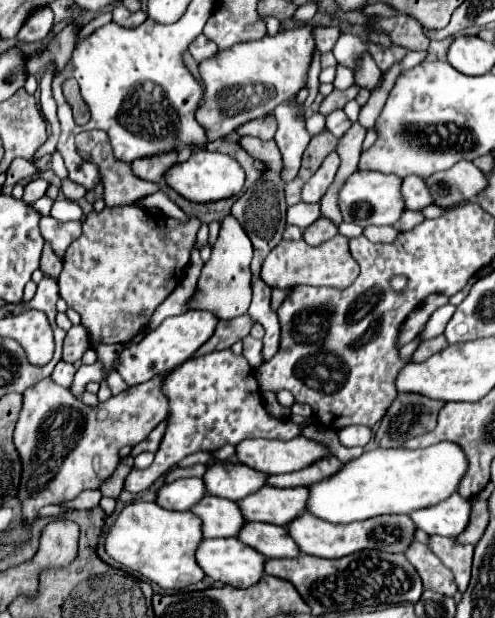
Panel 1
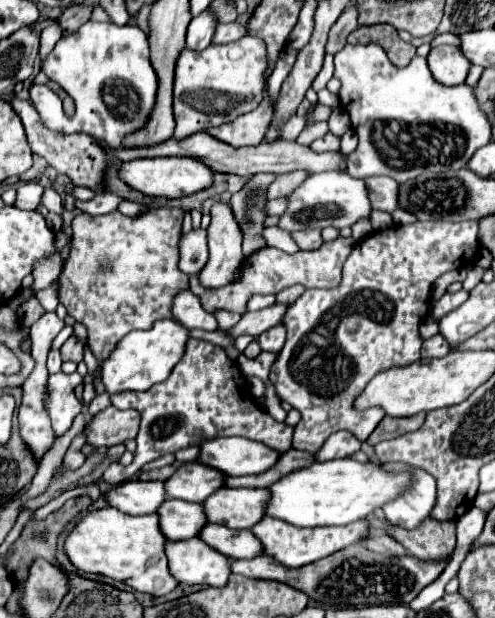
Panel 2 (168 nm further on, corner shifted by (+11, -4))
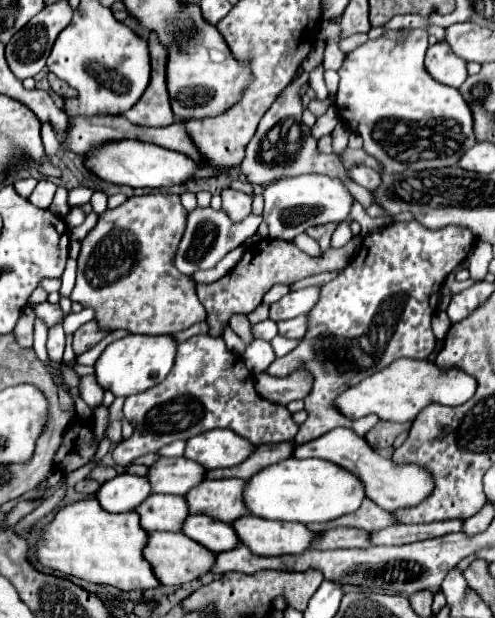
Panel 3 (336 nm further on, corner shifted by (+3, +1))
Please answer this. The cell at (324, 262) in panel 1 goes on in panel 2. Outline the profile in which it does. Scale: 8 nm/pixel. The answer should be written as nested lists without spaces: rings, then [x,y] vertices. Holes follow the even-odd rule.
[[[336,238],[334,242],[324,242],[318,250],[312,252],[296,252],[296,254],[286,254],[276,248],[262,248],[242,262],[240,270],[240,280],[234,280],[222,288],[204,288],[198,282],[198,276],[190,276],[190,290],[200,298],[200,304],[206,312],[214,314],[216,310],[228,310],[228,312],[238,312],[246,314],[246,304],[254,294],[278,294],[280,290],[302,284],[306,288],[332,288],[340,284],[340,274],[342,266],[352,252],[352,240],[350,238]]]

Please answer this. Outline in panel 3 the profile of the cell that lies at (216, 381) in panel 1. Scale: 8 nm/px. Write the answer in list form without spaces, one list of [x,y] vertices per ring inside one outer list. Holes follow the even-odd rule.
[[[194,335],[180,343],[174,369],[168,377],[144,393],[126,397],[124,417],[132,423],[134,435],[112,451],[114,463],[120,469],[126,469],[136,457],[156,453],[178,439],[188,441],[210,429],[232,429],[254,445],[294,441],[298,433],[292,413],[284,405],[264,401],[256,393],[254,375],[246,369],[242,357],[234,355],[222,337],[212,335]]]

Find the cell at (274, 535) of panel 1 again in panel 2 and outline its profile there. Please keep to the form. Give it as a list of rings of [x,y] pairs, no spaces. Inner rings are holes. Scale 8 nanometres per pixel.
[[[208,524],[200,530],[198,538],[220,554],[238,560],[238,558],[256,558],[262,554],[256,536],[248,530],[230,530],[226,526]]]

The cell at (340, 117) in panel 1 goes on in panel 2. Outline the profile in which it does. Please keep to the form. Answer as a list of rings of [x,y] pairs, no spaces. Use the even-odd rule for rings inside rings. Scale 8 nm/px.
[[[312,122],[312,124],[306,124],[306,128],[296,138],[296,142],[298,144],[312,144],[316,138],[324,136],[326,132],[328,132],[328,124],[326,122]]]

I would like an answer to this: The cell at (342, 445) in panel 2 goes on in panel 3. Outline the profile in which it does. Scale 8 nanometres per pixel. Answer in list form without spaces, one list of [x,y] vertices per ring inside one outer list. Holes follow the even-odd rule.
[[[332,429],[328,431],[324,437],[318,437],[310,443],[304,445],[296,445],[294,449],[294,457],[298,459],[306,459],[306,457],[318,457],[318,459],[326,459],[332,461],[352,473],[356,473],[356,477],[360,477],[366,483],[366,495],[380,505],[386,511],[398,511],[398,509],[406,509],[406,507],[416,507],[422,501],[426,501],[432,495],[434,489],[434,477],[432,473],[428,473],[428,469],[424,469],[422,465],[412,465],[412,463],[392,463],[392,457],[382,457],[376,449],[372,449],[368,445],[368,441],[356,433],[352,433],[352,429]]]

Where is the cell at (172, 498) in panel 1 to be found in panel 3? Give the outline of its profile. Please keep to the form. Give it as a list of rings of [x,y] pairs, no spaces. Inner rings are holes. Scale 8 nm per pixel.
[[[120,473],[98,489],[96,499],[110,513],[128,513],[134,511],[140,501],[146,501],[152,495],[150,487],[152,485],[148,485],[146,477]]]

